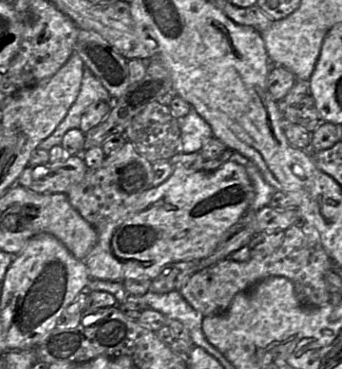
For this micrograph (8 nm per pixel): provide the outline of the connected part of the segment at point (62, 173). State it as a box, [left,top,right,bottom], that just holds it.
[17,155,88,194]

